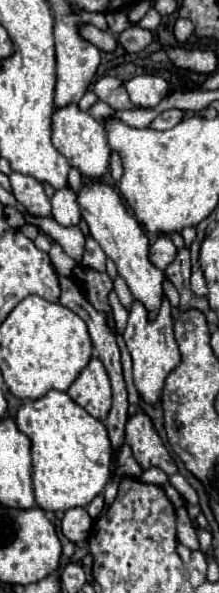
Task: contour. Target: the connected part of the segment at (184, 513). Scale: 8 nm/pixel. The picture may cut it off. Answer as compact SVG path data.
M182 506L176 510L178 514L178 542L190 550L198 548L198 538L196 538L196 530L192 530L190 518L188 518L188 508Z

